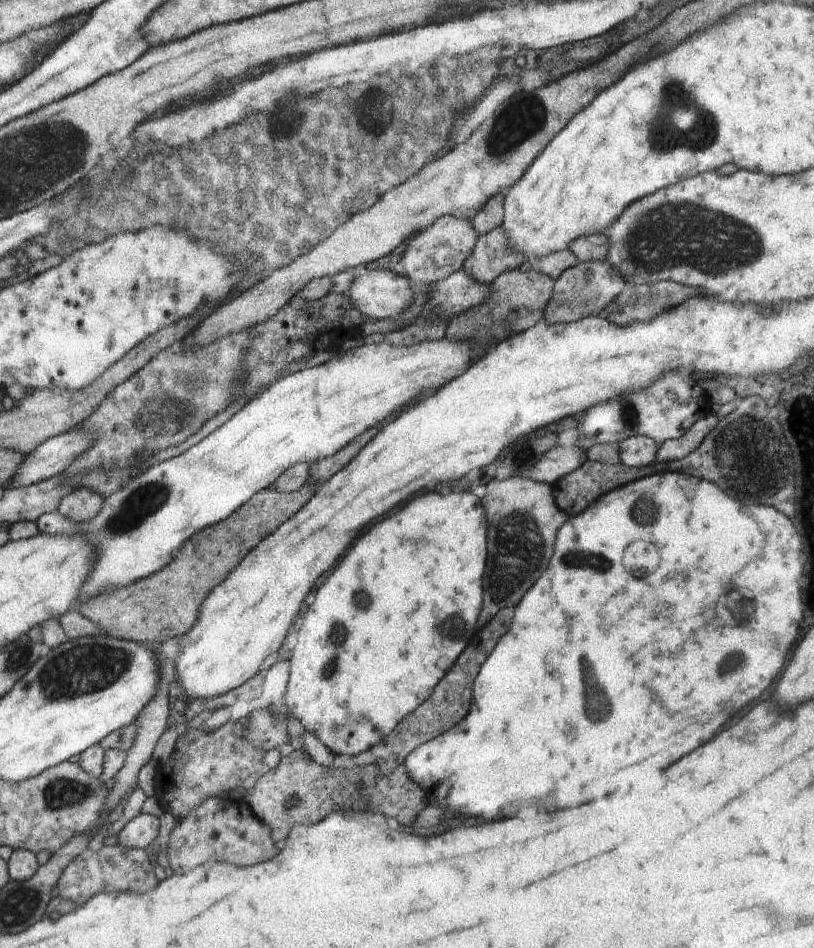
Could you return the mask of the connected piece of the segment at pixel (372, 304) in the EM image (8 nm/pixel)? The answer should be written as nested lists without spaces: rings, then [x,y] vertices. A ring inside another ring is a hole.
[[[365,265],[357,266],[354,270],[355,279],[348,296],[351,298],[352,305],[369,319],[396,318],[412,304],[417,288],[408,277],[397,275],[394,271],[369,269]]]

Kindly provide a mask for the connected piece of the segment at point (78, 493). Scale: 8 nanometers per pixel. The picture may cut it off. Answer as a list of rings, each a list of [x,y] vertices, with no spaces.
[[[78,489],[61,501],[59,511],[72,522],[85,523],[99,513],[104,499],[90,489]]]

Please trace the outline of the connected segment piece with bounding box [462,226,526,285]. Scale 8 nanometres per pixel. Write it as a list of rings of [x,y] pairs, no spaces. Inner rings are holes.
[[[500,226],[491,230],[488,234],[479,235],[472,254],[468,256],[462,265],[462,270],[477,283],[491,285],[504,271],[508,271],[508,268],[518,268],[524,260],[526,260],[526,257],[518,254],[511,247],[503,226]]]

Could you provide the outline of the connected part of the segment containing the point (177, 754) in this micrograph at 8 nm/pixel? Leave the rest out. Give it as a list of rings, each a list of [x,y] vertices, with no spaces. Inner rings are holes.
[[[241,717],[236,721],[229,720],[216,730],[198,727],[187,730],[177,738],[174,746],[174,762],[172,774],[162,778],[162,784],[170,788],[174,784],[174,791],[178,794],[162,794],[159,804],[168,810],[176,820],[183,819],[192,810],[202,806],[210,796],[218,796],[226,790],[235,790],[238,786],[249,786],[264,771],[262,759],[266,752],[258,750],[246,737],[249,720]],[[166,780],[166,782],[164,782]]]

